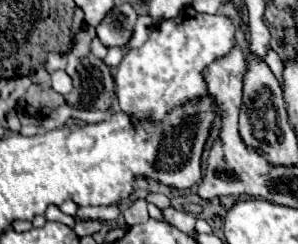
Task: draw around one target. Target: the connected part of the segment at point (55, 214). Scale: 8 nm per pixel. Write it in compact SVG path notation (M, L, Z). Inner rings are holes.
M49 206L49 208L47 208L47 218L49 218L49 220L55 220L55 222L63 222L63 224L67 224L69 228L75 226L75 218L63 214L63 212L61 212L59 208L55 208L55 206Z

